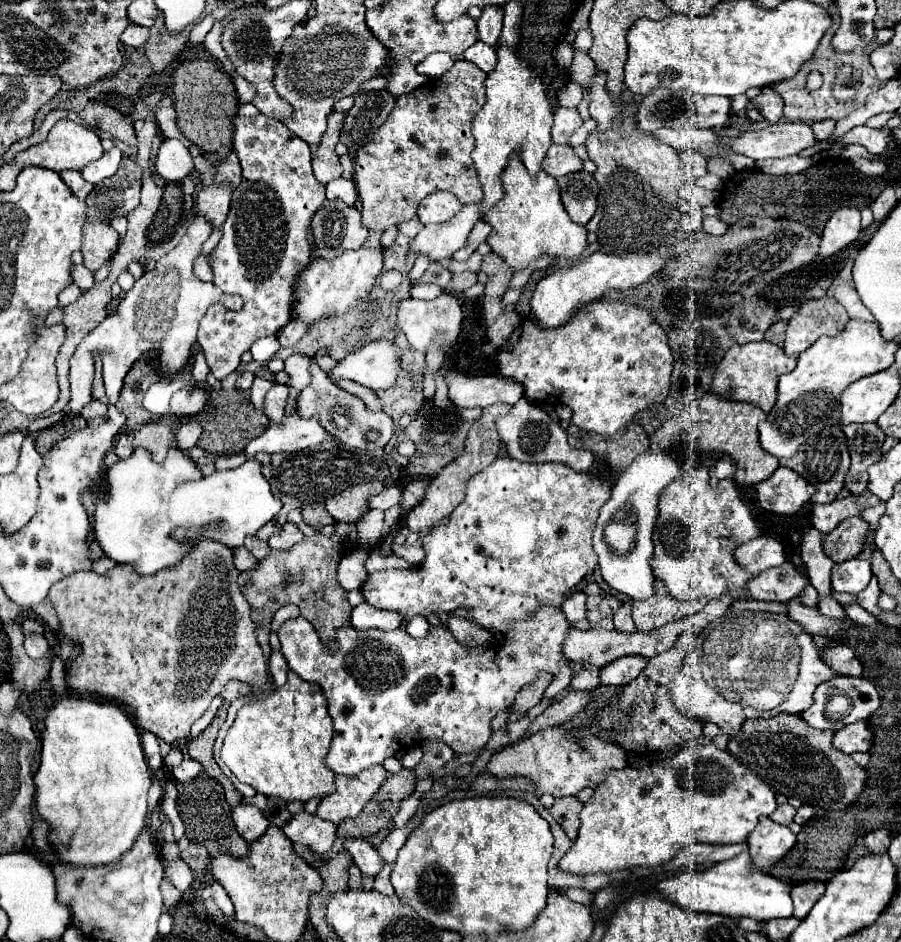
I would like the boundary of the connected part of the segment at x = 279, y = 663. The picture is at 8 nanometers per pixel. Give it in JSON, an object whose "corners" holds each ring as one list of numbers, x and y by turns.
{"corners":[[272,651,270,659,268,659,268,669,270,669,270,675,274,679,274,683,280,687,286,683,286,675,288,675,288,663,284,659,284,655,280,651]]}

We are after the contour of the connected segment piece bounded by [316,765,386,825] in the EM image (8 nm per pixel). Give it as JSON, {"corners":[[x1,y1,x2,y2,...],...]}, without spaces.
{"corners":[[382,765,364,769,356,777,336,775,336,791,320,801,316,815,336,825,342,823,344,819,356,817,364,809,364,805,372,799,372,795,378,791,384,779,386,771]]}

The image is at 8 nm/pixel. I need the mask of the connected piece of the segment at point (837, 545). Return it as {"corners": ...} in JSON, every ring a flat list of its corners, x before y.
{"corners":[[860,515,844,519,832,533,824,535,824,541,822,541,824,553,834,563,854,559,856,555,862,553,868,533,870,533,870,527]]}

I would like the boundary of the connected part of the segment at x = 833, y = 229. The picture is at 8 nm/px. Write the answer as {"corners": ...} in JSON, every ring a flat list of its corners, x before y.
{"corners":[[842,207,838,209,826,223,822,231,822,241,820,241,820,259,828,259,836,255,838,251,846,249,850,243,854,243,860,235,860,211]]}

